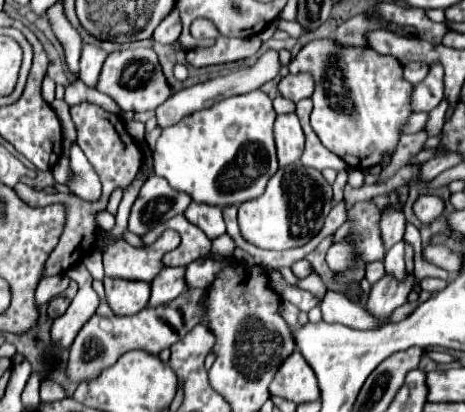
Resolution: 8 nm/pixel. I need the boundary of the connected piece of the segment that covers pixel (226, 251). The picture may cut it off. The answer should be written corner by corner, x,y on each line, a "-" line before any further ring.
224,234
222,238
212,240
212,252
216,252
216,254
222,254
222,256
232,256
234,248
236,248
236,244
234,244
234,240
232,240
228,234

